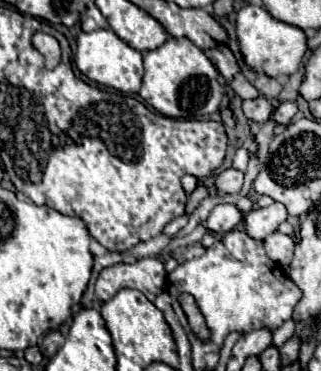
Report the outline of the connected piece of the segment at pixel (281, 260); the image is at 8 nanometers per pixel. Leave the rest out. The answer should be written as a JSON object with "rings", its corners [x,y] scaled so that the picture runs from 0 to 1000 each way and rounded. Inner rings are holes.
{"rings":[[[857,623],[857,628],[844,628],[844,633],[832,633],[819,644],[819,660],[826,660],[826,677],[838,682],[838,693],[850,704],[863,704],[869,714],[894,714],[907,704],[907,693],[913,693],[919,655],[913,655],[913,644],[900,633],[882,633],[882,628]]]}

